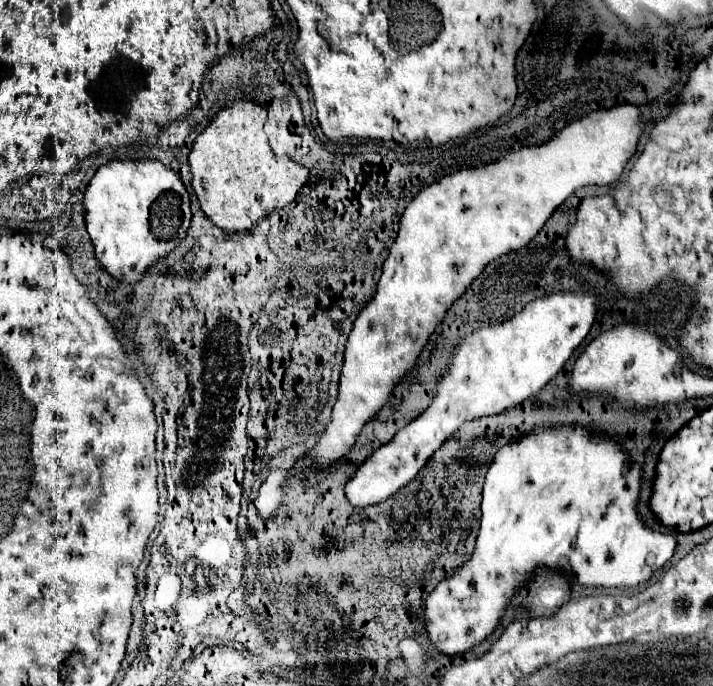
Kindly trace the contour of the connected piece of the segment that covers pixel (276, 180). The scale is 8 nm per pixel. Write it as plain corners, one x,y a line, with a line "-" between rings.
234,100
228,102
214,120
206,126
206,130
194,140
192,152
188,156
190,172
192,172
192,186
200,200
200,206
204,214
222,230
226,232
240,232
250,230
256,226
260,218
270,214
274,208
290,204
298,190
308,180
308,168
294,164
290,158
282,156
276,158
268,146
268,136
264,134
262,126
266,120
266,110
260,104
254,104
250,100

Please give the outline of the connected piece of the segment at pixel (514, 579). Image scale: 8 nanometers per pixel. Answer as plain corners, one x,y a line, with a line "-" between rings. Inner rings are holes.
584,424
540,426
496,452
486,472
482,526
476,550
460,570
442,580
426,598
426,630
440,652
450,656
462,654
490,636
514,588
522,584
536,566
560,568
566,564
564,560
568,560
574,578
584,586
632,588
646,582
674,556
676,538
670,532
650,530
638,512
644,478
642,466
628,462
622,466
622,458
628,460
628,454
614,438
594,436

